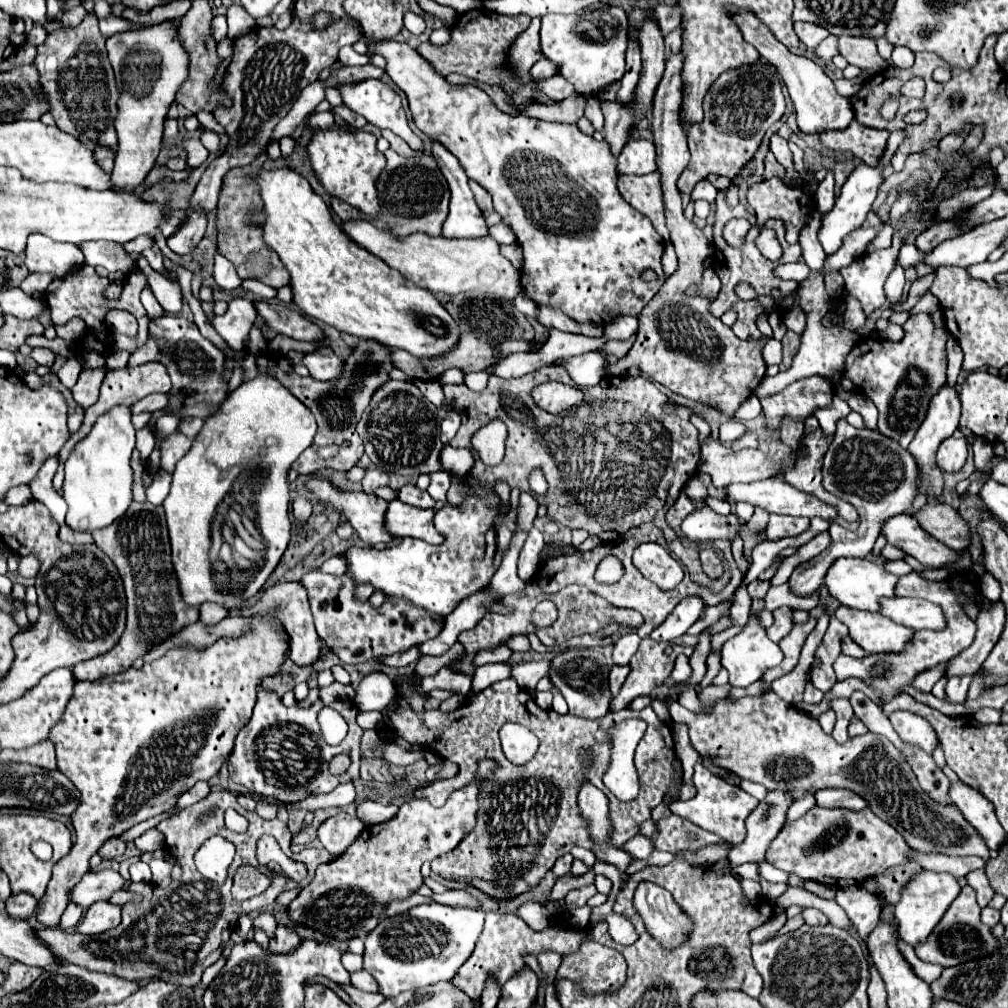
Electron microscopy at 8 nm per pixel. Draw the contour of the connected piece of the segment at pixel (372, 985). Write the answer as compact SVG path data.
M367 971L351 973L351 985L361 989L361 991L377 991L377 983L375 983L375 979Z

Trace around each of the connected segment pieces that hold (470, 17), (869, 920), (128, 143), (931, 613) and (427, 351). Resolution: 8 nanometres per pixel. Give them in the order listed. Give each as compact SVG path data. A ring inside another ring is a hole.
M474 9L469 12L463 13L459 19L457 19L457 25L453 27L451 31L451 41L449 45L443 45L443 47L433 47L431 43L421 43L421 47L417 49L427 61L431 61L431 65L435 67L435 71L439 75L449 75L449 73L459 73L459 75L467 75L475 81L481 81L481 83L489 83L489 85L501 85L513 105L517 109L525 109L527 105L531 103L537 103L537 97L535 97L535 91L541 91L545 93L549 99L553 101L561 101L569 95L575 93L573 85L569 85L569 81L565 81L563 77L555 75L555 77L549 77L547 81L531 81L529 85L521 85L519 79L515 77L515 73L509 69L509 47L513 45L513 41L529 27L529 21L531 17L527 15L513 15L513 17L505 17L505 15L499 15L495 11L489 11L487 9Z
M849 885L837 889L835 901L845 909L863 943L867 943L867 937L877 927L879 913L881 913L881 903L877 895L869 893L861 885Z
M165 21L161 25L117 33L107 39L107 53L117 79L117 121L119 133L117 159L113 167L113 191L135 191L147 173L153 169L155 159L163 145L163 121L175 101L181 81L189 73L189 57L179 41L179 25Z
M889 597L881 601L881 615L891 617L895 623L911 629L945 629L945 615L941 607L923 599Z
M273 169L261 171L257 175L257 183L261 187L261 197L265 203L267 221L263 225L265 243L277 251L281 261L285 263L291 275L291 289L295 305L309 317L319 319L341 333L349 333L361 339L377 341L391 349L405 349L417 359L441 357L441 353L449 353L453 345L457 345L459 325L447 313L447 309L423 287L413 285L401 273L387 267L381 259L373 257L359 245L355 245L331 219L331 213L325 201L313 193L311 185L305 177L297 175L291 169Z

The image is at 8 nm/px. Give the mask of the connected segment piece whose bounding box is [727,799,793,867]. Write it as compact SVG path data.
M763 799L763 801L759 801L759 805L747 817L747 839L739 847L733 847L727 855L731 867L739 867L743 863L755 863L755 861L761 861L765 857L765 849L777 837L781 827L785 825L787 809L791 805L793 805L793 799Z

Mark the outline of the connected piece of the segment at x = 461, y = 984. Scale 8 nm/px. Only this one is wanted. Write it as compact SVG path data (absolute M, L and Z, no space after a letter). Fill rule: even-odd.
M487 913L485 927L481 931L481 937L477 939L475 951L469 957L469 961L465 961L465 965L459 969L453 983L461 991L465 991L469 997L475 997L475 995L481 995L481 991L483 991L485 975L495 973L495 977L499 977L499 981L505 983L513 975L513 971L517 971L525 965L523 963L525 953L539 955L539 951L543 951L543 949L553 949L553 951L559 951L565 955L565 953L575 951L573 945L579 945L579 943L581 943L581 933L577 929L569 929L569 925L563 921L557 921L555 925L551 925L549 929L545 929L541 933L533 933L533 929L529 929L527 923L523 923L523 919L519 919L519 917ZM557 947L563 947L563 949L557 949Z

